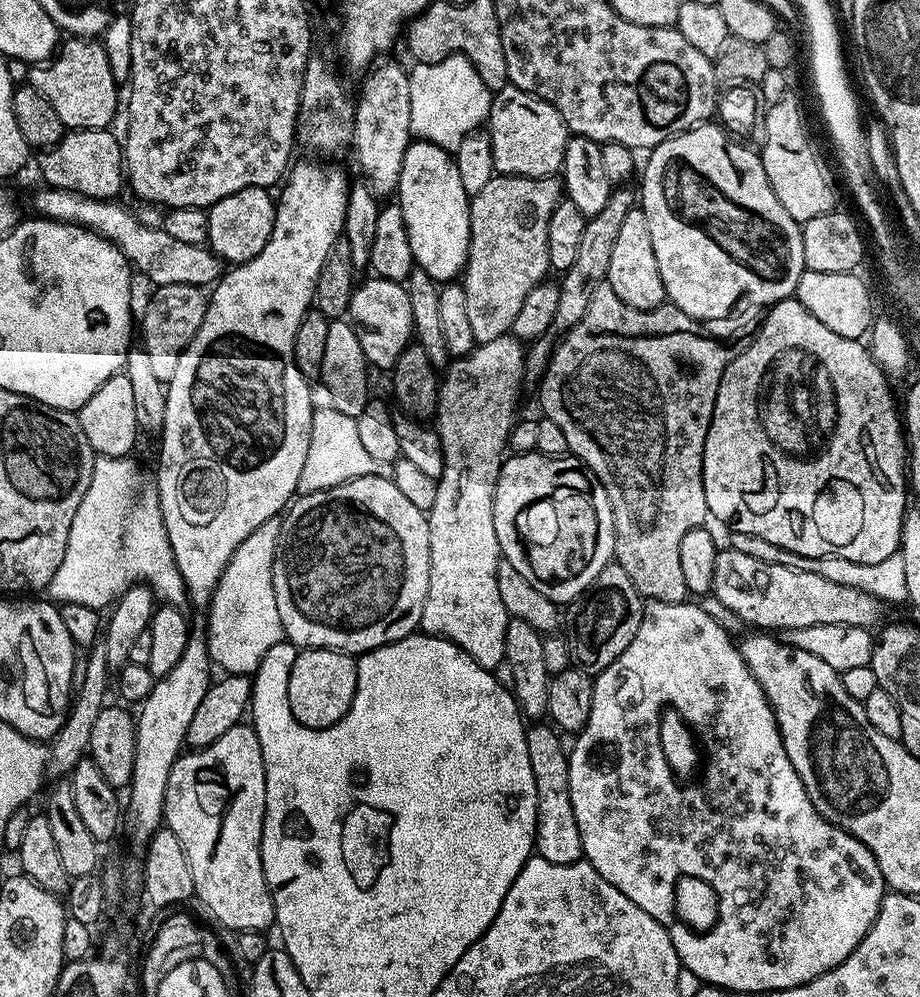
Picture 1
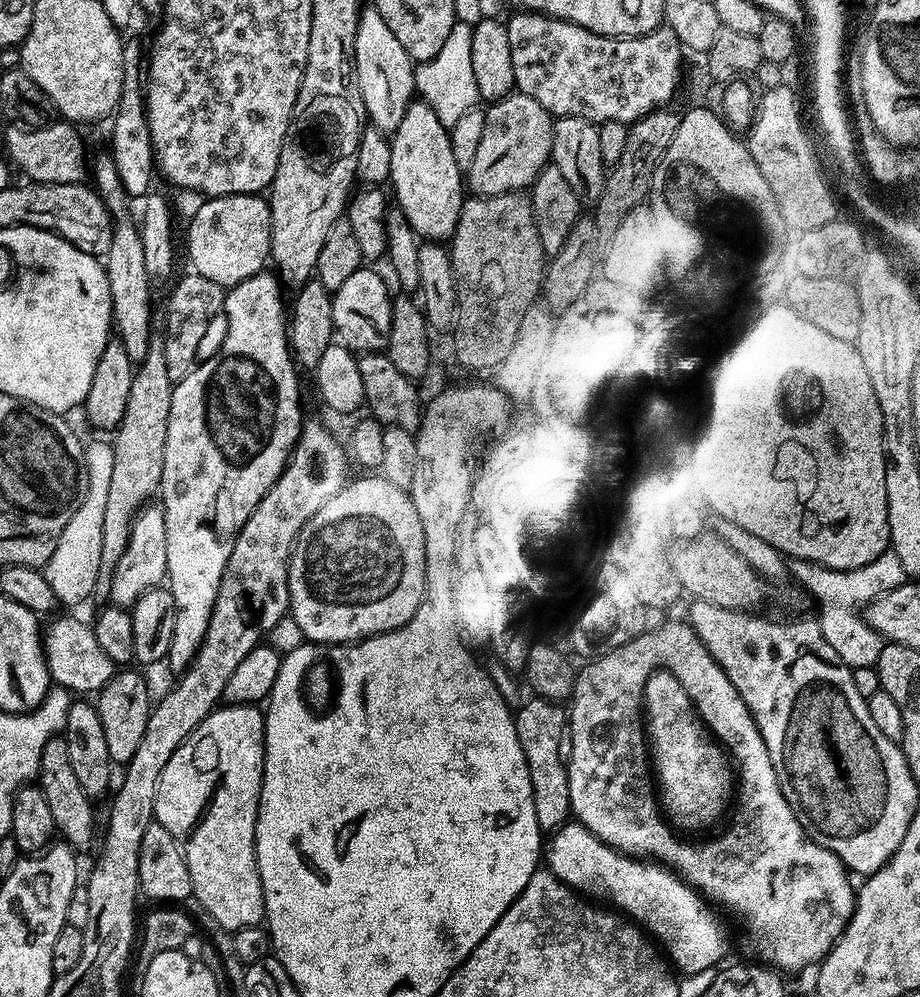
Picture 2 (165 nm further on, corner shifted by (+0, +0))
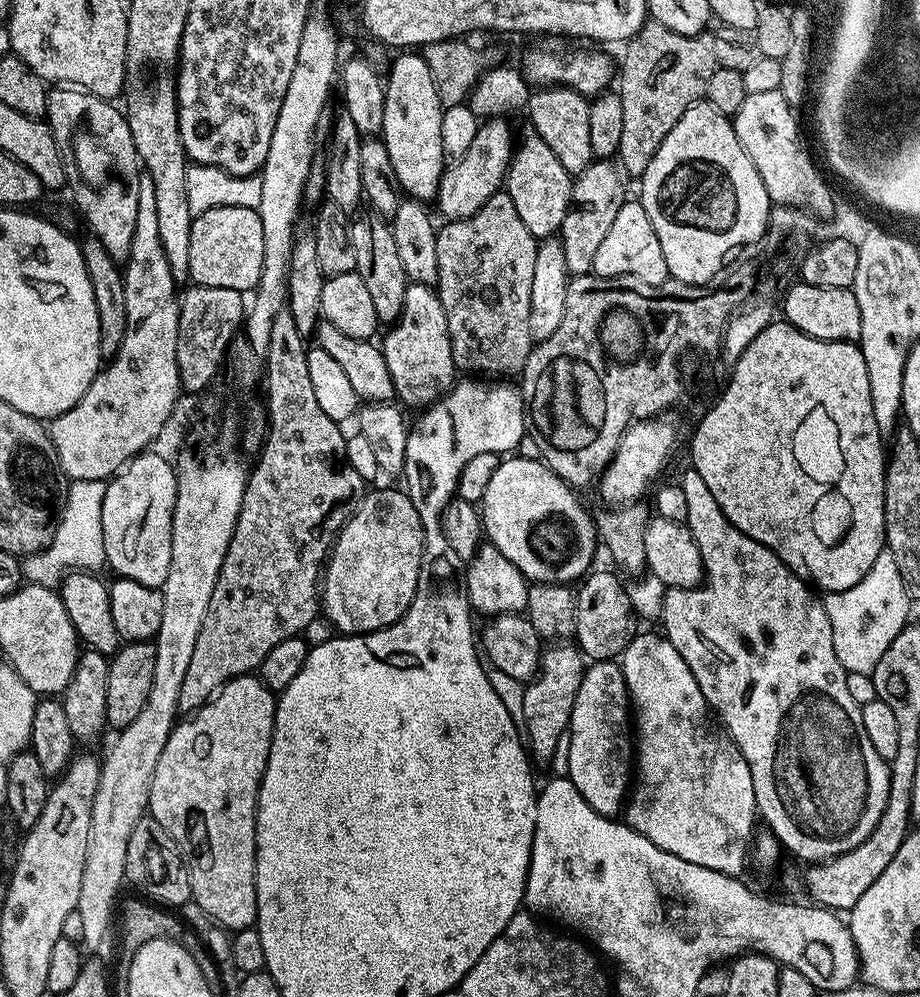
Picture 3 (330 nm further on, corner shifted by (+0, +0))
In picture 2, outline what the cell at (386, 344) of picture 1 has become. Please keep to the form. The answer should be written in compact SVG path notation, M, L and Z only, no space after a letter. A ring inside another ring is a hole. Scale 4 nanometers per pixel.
M361 266L354 270L354 274L350 274L350 279L332 293L335 335L340 344L356 354L379 352L388 346L394 298L392 294L388 294L387 282L372 268L375 267Z

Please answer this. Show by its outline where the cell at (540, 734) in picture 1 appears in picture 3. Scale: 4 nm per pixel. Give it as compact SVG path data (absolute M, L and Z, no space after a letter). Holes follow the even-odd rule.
M556 642L543 649L540 657L540 671L535 679L525 687L522 698L522 714L526 718L526 744L533 761L548 760L559 748L561 751L562 741L568 732L568 723L574 710L574 698L578 694L578 686L582 686L585 667L586 657L575 643Z

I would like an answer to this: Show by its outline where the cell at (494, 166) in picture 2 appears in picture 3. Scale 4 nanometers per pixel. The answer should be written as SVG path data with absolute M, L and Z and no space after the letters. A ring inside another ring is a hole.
M504 118L485 119L478 134L474 134L474 143L466 150L466 155L445 167L434 201L434 207L444 215L445 221L465 220L478 214L486 201L505 187L514 151L512 128L506 121Z

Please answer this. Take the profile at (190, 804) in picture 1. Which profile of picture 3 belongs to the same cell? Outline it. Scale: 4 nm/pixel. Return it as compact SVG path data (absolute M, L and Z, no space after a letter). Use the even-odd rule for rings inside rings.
M249 674L234 678L229 684L224 685L207 704L202 705L196 712L184 718L184 721L181 719L175 725L158 759L157 769L154 770L150 786L147 811L167 830L170 838L174 838L174 842L184 853L192 887L192 899L196 901L205 917L208 915L210 919L217 920L222 927L232 928L231 930L250 928L256 922L256 800L260 796L260 783L268 765L272 729L276 727L276 702L277 697L264 685L259 675Z

